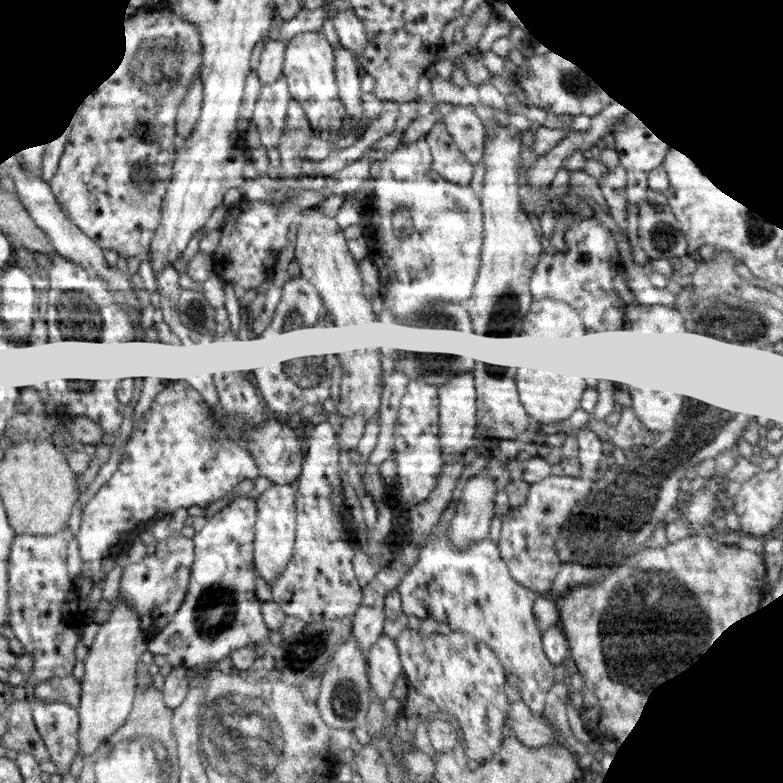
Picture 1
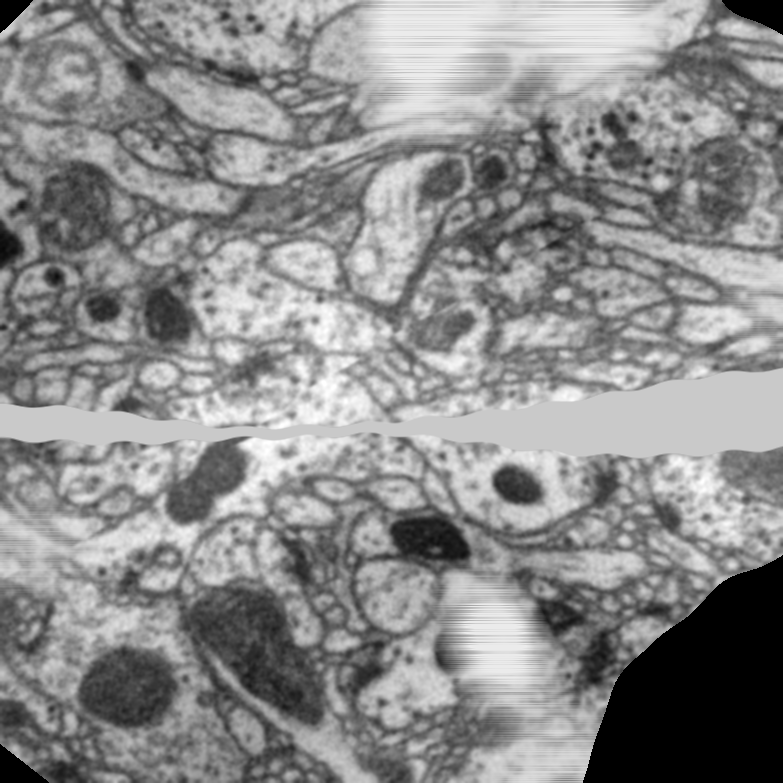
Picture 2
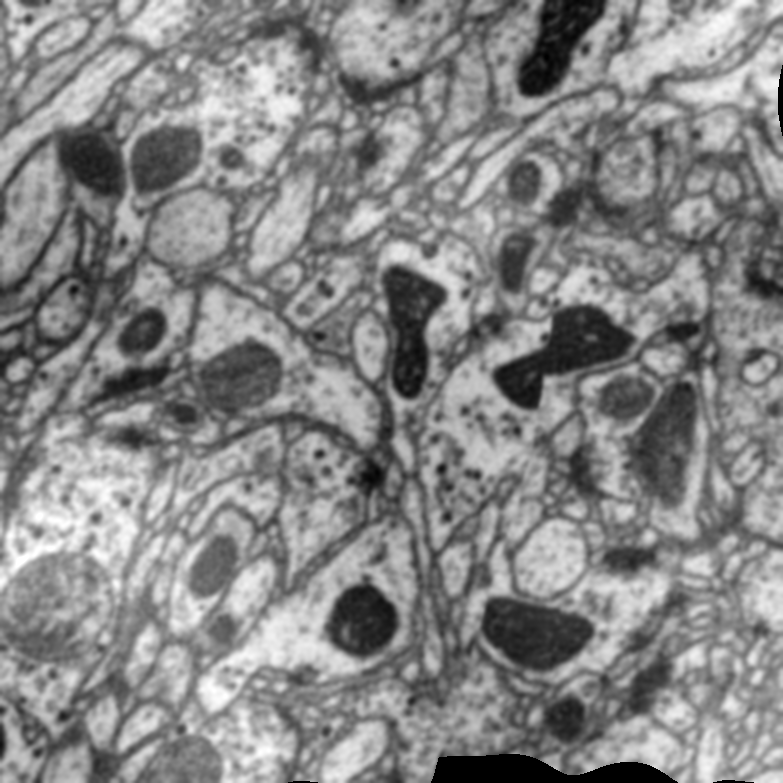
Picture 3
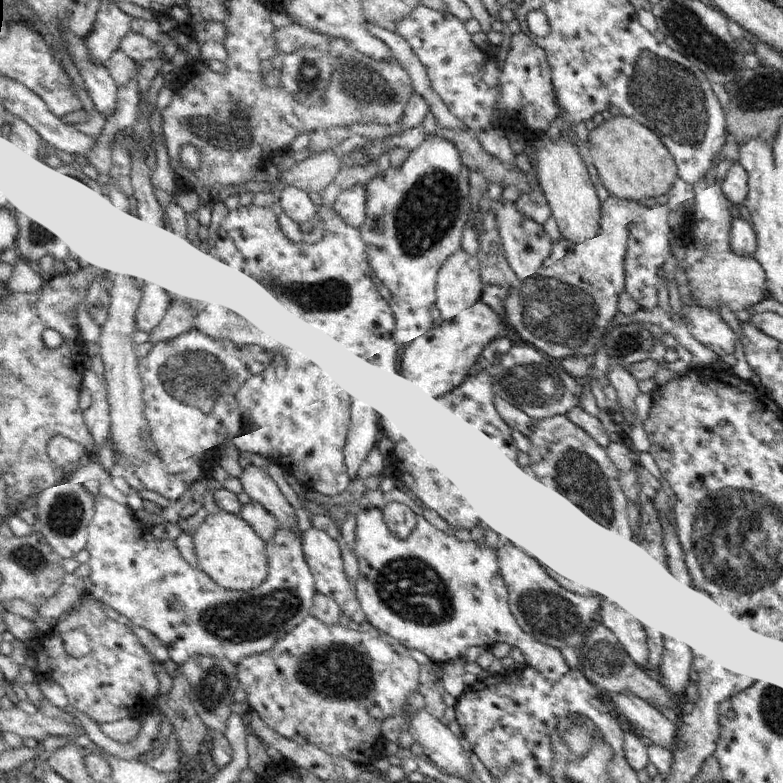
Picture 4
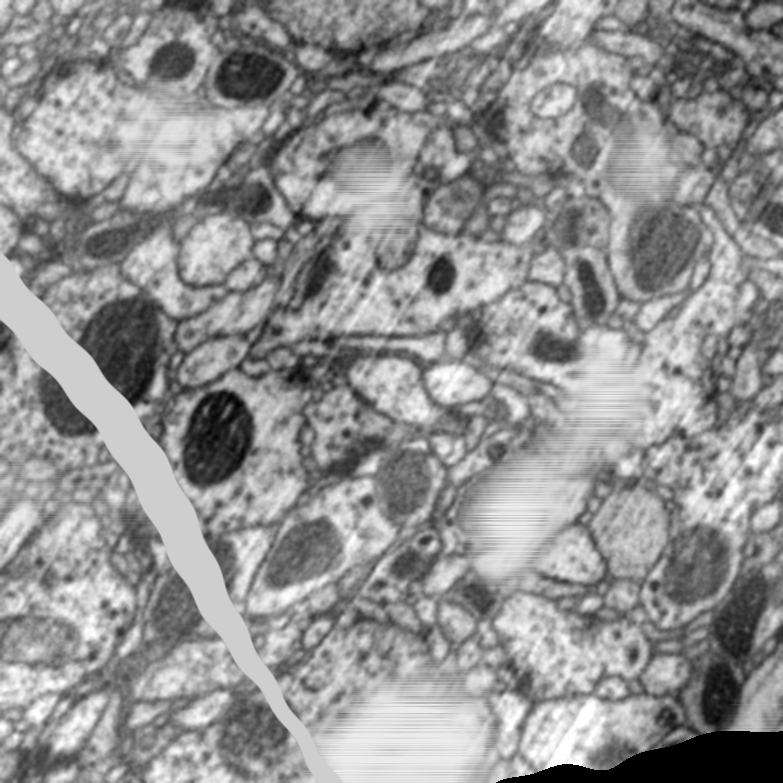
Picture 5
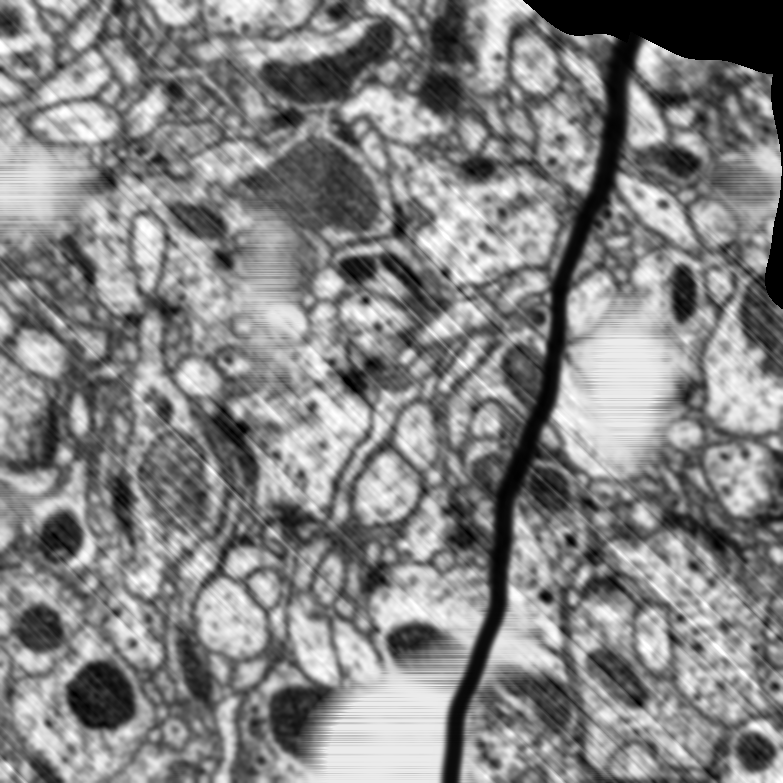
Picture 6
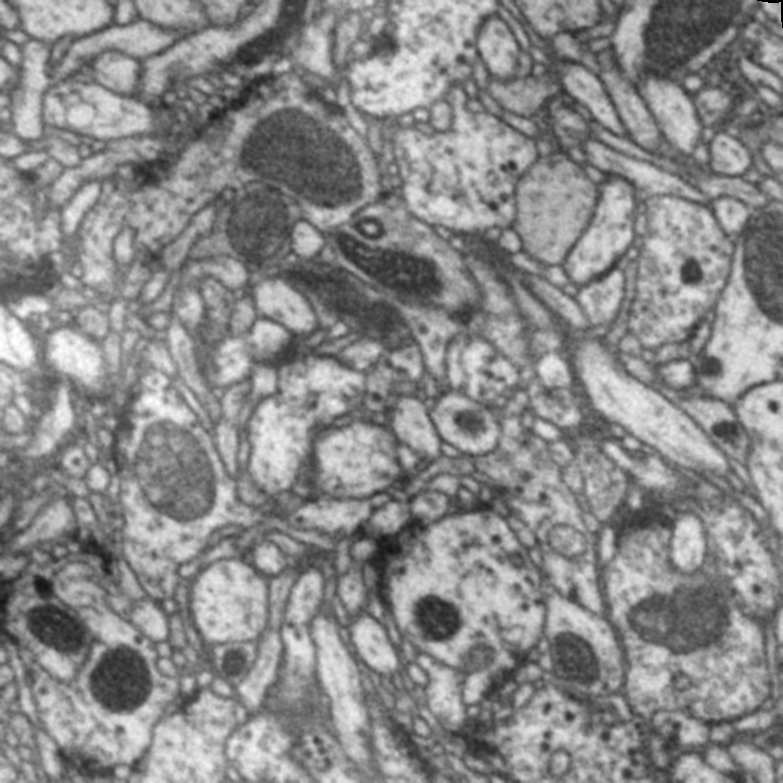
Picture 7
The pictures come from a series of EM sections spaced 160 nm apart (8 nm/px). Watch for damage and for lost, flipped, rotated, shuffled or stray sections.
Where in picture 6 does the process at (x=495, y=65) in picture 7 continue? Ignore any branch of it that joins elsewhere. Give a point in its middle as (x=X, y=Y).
(x=535, y=69)

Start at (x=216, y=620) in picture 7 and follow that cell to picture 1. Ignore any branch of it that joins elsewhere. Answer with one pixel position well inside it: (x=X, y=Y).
(x=551, y=380)

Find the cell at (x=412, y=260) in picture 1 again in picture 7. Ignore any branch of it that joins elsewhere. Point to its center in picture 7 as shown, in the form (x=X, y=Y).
(x=450, y=589)

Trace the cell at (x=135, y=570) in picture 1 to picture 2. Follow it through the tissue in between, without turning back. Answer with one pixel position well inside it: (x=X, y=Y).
(x=235, y=158)

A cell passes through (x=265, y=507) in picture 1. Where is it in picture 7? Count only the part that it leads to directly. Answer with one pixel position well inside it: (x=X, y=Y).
(x=409, y=420)

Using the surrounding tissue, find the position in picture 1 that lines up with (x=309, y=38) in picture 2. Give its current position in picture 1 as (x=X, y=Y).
(x=43, y=545)

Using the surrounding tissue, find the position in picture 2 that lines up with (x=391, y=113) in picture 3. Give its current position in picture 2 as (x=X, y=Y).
(x=134, y=133)

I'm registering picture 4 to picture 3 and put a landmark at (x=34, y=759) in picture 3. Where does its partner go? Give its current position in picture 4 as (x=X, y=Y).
(x=731, y=733)

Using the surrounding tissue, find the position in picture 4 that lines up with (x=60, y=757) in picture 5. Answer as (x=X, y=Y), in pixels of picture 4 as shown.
(x=692, y=758)

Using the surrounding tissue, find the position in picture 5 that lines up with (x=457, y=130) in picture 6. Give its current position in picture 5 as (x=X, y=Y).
(x=742, y=362)

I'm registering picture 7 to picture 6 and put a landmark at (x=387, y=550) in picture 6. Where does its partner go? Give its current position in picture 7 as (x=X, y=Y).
(x=381, y=511)

